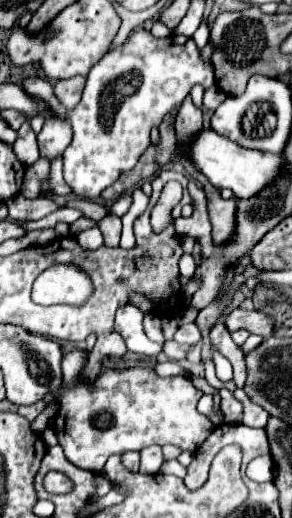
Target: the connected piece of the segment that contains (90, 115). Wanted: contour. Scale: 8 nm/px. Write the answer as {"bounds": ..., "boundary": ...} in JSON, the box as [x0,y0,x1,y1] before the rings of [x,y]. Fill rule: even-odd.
{"bounds":[63,28,215,198],"boundary":[[[137,28],[125,40],[123,46],[105,54],[89,72],[87,84],[83,90],[81,102],[69,112],[69,122],[73,128],[73,140],[63,152],[63,176],[71,194],[81,198],[99,198],[105,188],[109,188],[123,172],[135,168],[139,158],[151,146],[149,132],[159,128],[167,114],[179,110],[183,98],[189,94],[193,84],[200,84],[204,89],[215,85],[214,69],[211,64],[199,60],[199,50],[191,37],[172,34],[167,38],[153,38],[147,30]]]}

